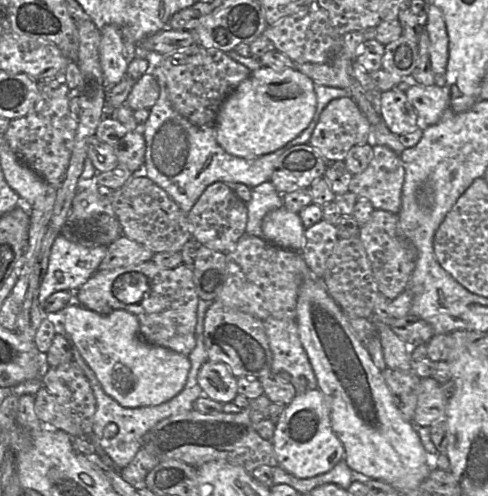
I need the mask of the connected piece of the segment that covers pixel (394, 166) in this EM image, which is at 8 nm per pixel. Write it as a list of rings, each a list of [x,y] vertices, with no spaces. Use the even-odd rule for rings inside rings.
[[[373,145],[373,157],[368,167],[353,175],[349,191],[358,198],[368,199],[375,209],[398,214],[401,208],[402,188],[405,181],[405,168],[401,157],[385,145]]]

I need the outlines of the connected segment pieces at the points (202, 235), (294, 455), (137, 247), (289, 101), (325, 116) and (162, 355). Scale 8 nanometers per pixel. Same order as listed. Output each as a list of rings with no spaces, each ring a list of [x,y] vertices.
[[[215,182],[204,190],[189,212],[188,219],[191,223],[192,239],[199,245],[229,253],[236,248],[239,239],[246,233],[247,203],[235,193],[231,185]]]
[[[320,389],[298,393],[276,424],[272,444],[279,466],[290,474],[310,478],[330,471],[344,459],[344,447],[335,434],[324,394]]]
[[[121,235],[107,246],[107,253],[98,267],[98,271],[112,270],[151,261],[155,253],[144,245]]]
[[[261,67],[251,75],[222,103],[216,118],[216,138],[219,145],[229,154],[245,159],[254,159],[274,152],[300,135],[311,123],[317,108],[314,81],[296,68],[274,70]]]
[[[347,97],[330,101],[322,111],[309,144],[316,149],[327,162],[344,161],[350,149],[356,145],[370,143],[372,125],[359,109],[354,99]]]
[[[77,302],[63,309],[66,337],[79,350],[82,358],[95,373],[103,391],[125,408],[156,406],[169,401],[185,386],[191,363],[188,356],[146,342],[139,333],[136,315],[117,310],[108,315],[93,312]]]

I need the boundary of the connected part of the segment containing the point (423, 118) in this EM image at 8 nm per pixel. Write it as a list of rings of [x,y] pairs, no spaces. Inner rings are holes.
[[[415,84],[405,94],[417,111],[422,126],[436,124],[443,112],[450,108],[450,92],[446,86]]]

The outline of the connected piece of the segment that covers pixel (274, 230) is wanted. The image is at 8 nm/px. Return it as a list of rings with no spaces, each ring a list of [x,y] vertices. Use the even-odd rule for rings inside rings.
[[[281,207],[270,211],[262,221],[263,238],[281,248],[302,251],[306,228],[298,213]]]

